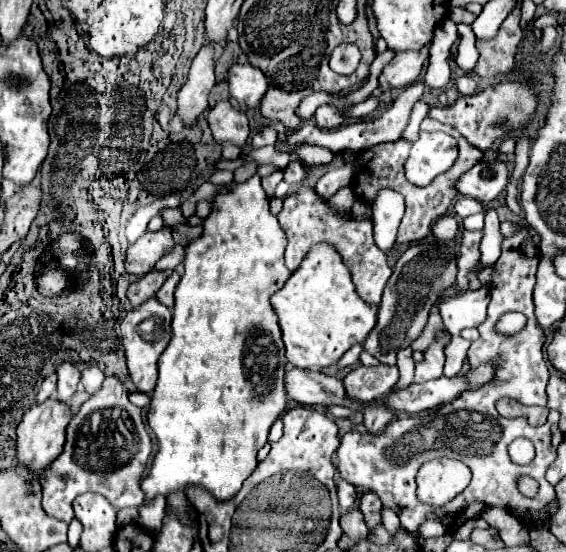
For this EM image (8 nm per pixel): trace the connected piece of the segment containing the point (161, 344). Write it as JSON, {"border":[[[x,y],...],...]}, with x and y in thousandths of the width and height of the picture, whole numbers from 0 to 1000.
{"border":[[[265,540],[251,554],[226,565],[212,587],[212,612],[216,612],[216,627],[219,627],[219,641],[223,641],[226,678],[247,710],[265,714],[276,699],[276,688],[279,688],[276,659],[279,659],[283,641],[293,634],[293,627],[304,612],[300,583],[304,583],[304,565],[290,551],[283,551],[276,540]]]}

